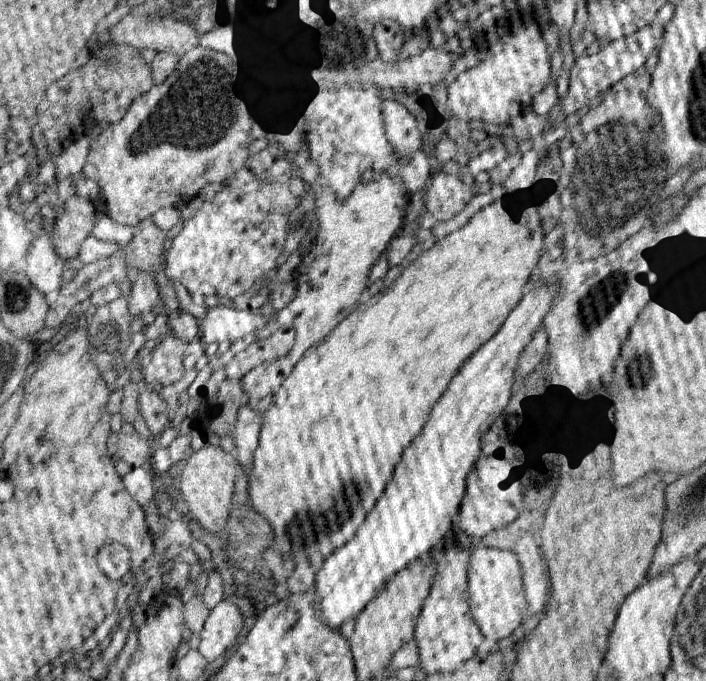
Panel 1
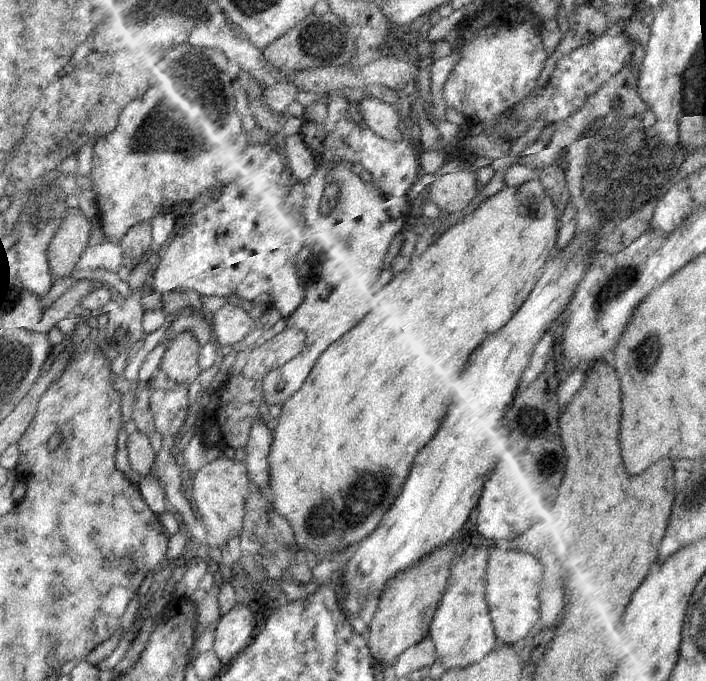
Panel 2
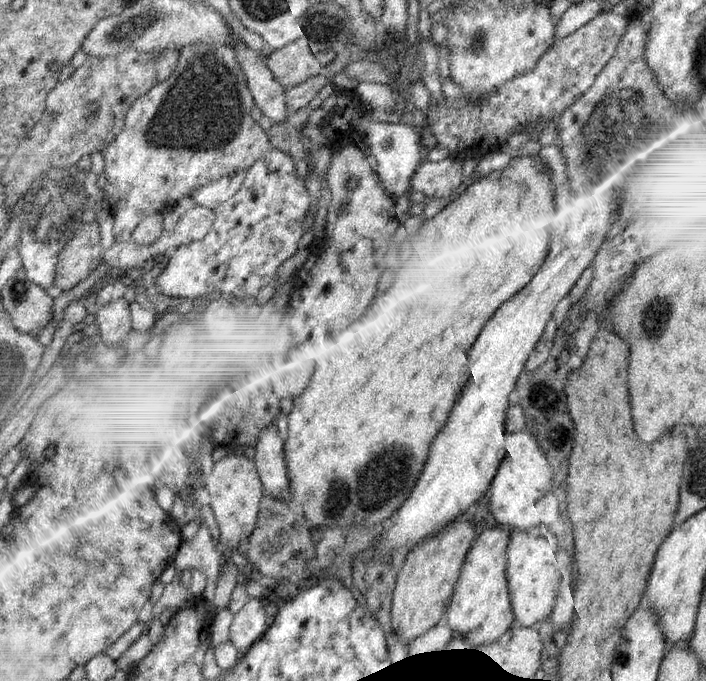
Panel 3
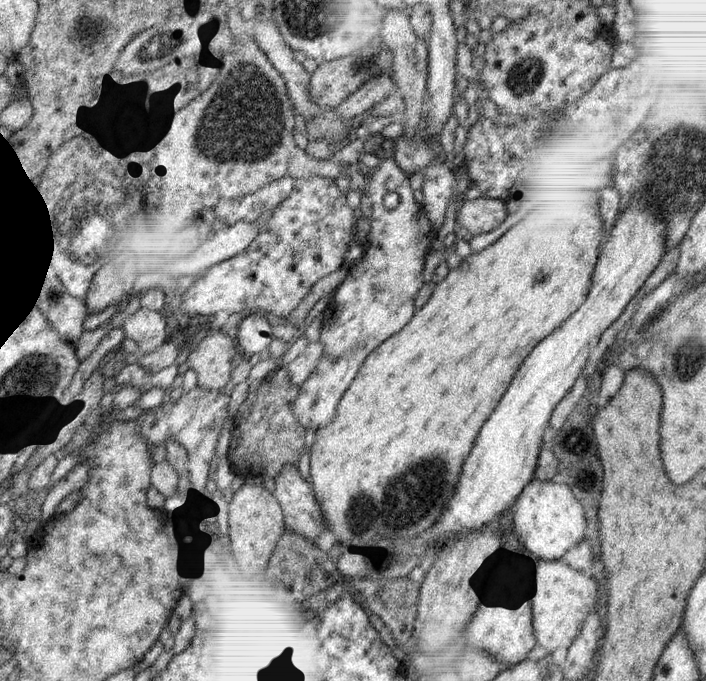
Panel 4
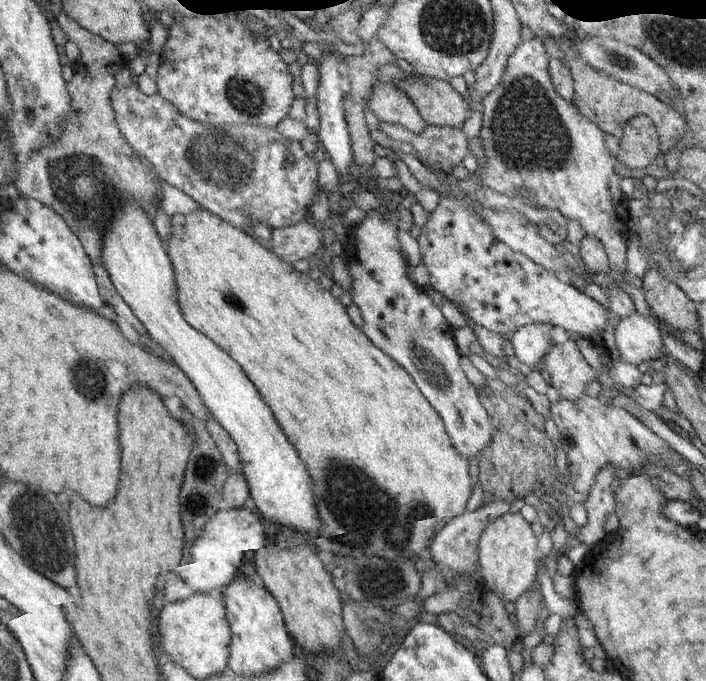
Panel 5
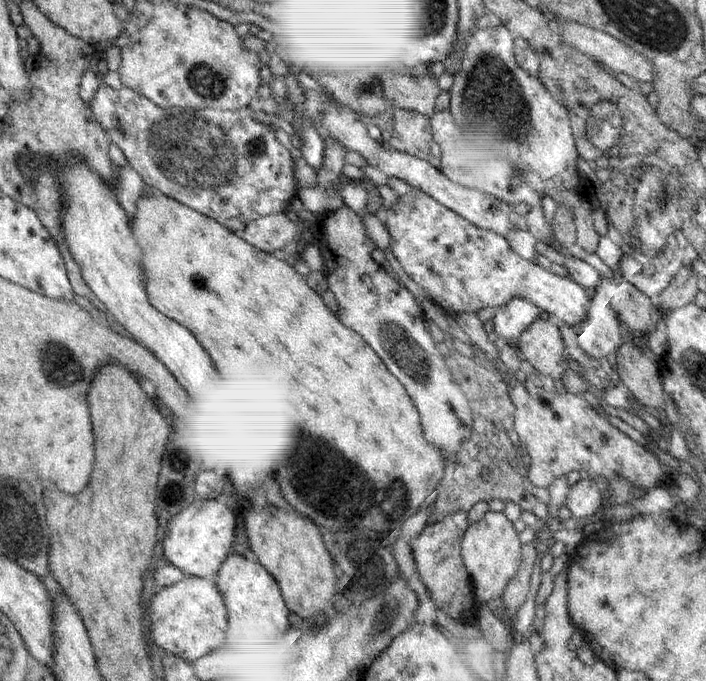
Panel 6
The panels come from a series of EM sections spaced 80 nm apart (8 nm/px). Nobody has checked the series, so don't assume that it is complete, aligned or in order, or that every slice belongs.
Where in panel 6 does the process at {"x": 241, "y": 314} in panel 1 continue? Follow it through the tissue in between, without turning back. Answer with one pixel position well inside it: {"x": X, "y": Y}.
{"x": 512, "y": 318}

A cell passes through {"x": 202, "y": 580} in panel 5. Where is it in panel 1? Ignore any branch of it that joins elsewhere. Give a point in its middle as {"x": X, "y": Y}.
{"x": 493, "y": 500}

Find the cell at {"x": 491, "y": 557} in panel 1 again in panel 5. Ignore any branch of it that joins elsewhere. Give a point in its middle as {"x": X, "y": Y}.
{"x": 193, "y": 633}

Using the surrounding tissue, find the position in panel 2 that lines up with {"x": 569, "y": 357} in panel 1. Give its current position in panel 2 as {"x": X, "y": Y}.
{"x": 576, "y": 350}

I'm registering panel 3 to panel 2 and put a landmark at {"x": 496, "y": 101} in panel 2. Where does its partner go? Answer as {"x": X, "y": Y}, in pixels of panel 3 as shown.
{"x": 501, "y": 82}

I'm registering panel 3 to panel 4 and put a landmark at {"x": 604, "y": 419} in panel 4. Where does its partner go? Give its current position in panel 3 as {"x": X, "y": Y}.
{"x": 574, "y": 373}

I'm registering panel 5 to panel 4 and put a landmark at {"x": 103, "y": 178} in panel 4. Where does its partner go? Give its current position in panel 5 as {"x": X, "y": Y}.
{"x": 671, "y": 190}

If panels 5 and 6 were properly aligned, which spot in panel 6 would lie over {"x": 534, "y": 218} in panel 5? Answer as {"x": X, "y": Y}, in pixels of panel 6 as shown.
{"x": 504, "y": 201}

